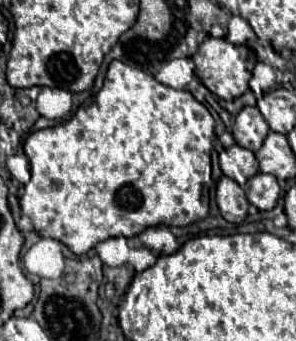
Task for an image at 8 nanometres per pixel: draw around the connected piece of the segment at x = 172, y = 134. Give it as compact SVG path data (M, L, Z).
M112 61L102 89L90 105L78 107L70 121L34 131L24 141L32 179L24 185L20 207L40 237L62 241L74 255L88 253L108 237L134 237L148 227L186 227L208 215L206 191L210 179L210 151L215 138L210 111L190 91L176 91L158 83L150 73Z

